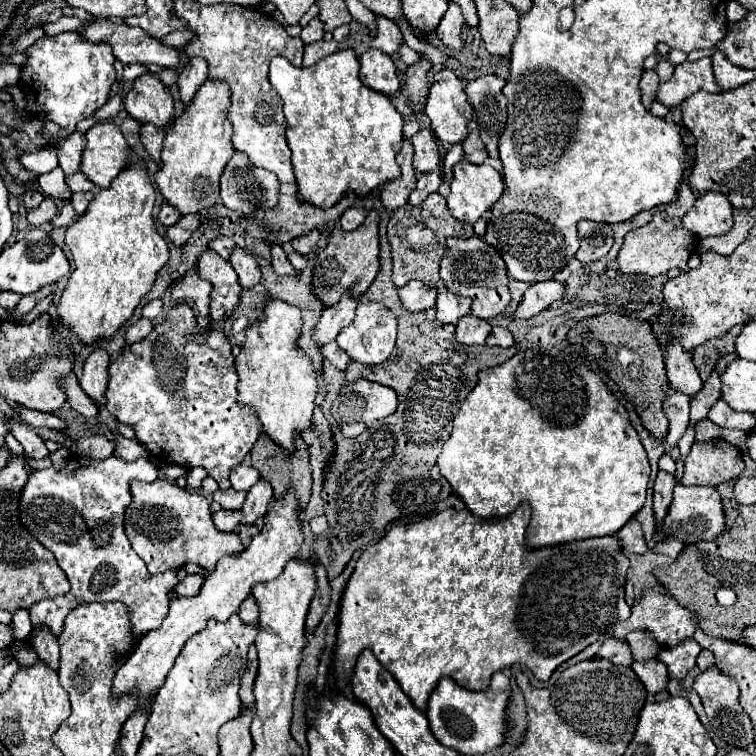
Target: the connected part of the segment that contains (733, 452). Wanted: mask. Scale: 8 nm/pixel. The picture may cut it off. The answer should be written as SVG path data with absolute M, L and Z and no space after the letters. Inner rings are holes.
M724 439L692 443L684 459L684 485L720 485L744 471L742 453Z

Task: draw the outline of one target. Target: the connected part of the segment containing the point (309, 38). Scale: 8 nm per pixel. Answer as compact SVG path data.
M314 17L314 19L302 29L302 33L300 33L300 39L302 39L304 43L314 43L314 41L320 41L322 37L324 37L324 27L322 27L322 23L320 23L318 17Z

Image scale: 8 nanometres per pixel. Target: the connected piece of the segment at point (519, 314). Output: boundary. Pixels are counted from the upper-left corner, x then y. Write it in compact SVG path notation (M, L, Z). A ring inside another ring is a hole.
M558 281L534 283L532 287L526 289L520 305L510 315L510 319L514 319L514 321L530 319L530 317L538 315L542 309L546 309L552 301L560 299L562 295L564 295L564 283L558 283Z

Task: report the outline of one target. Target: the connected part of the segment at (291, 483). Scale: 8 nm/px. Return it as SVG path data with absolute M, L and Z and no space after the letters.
M260 435L252 447L252 467L258 469L260 477L272 485L274 499L282 499L292 487L298 501L298 511L304 511L312 487L312 469L304 439L300 439L300 447L296 447L296 455L292 459L284 459L284 455L280 455L280 451L276 451L276 447Z

